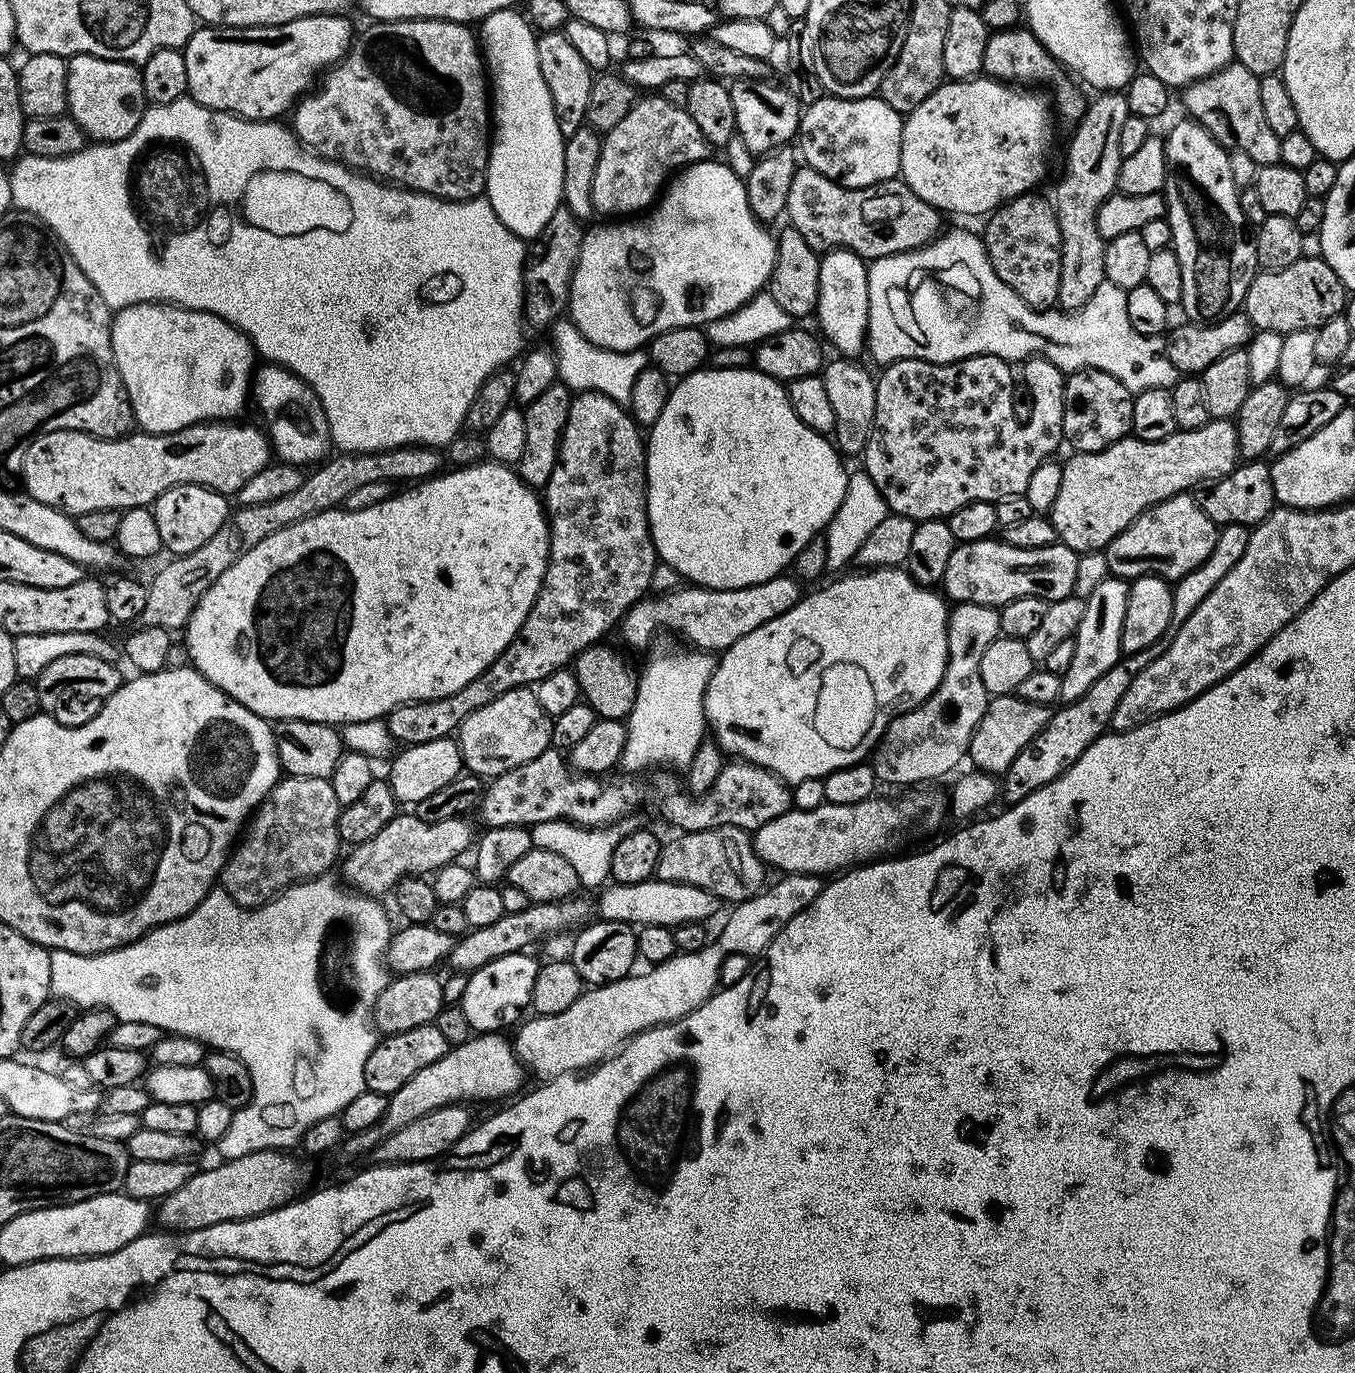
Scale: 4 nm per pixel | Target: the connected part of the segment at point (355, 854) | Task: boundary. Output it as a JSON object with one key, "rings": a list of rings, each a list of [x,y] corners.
{"rings":[[[397,814],[390,822],[386,822],[386,826],[382,826],[382,830],[378,830],[378,834],[374,834],[374,838],[366,838],[366,842],[355,845],[349,851],[352,853],[348,857],[343,857],[343,879],[365,896],[383,897],[383,892],[391,893],[405,878],[420,878],[459,861],[463,857],[460,855],[467,848],[469,851],[474,844],[470,821],[461,818],[450,822],[422,822],[422,818],[415,814]]]}

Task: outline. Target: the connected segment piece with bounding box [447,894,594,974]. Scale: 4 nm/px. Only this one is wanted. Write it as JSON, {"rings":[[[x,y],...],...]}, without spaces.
{"rings":[[[577,894],[567,896],[554,902],[542,902],[541,904],[530,903],[528,908],[518,913],[505,912],[498,922],[485,928],[474,928],[464,933],[452,945],[452,952],[447,958],[447,963],[452,972],[462,972],[471,974],[494,962],[494,958],[502,958],[506,954],[523,952],[531,949],[531,944],[536,944],[539,940],[544,940],[547,936],[552,936],[555,932],[564,932],[567,928],[571,930],[579,929],[589,923],[594,916],[594,900],[588,894]]]}

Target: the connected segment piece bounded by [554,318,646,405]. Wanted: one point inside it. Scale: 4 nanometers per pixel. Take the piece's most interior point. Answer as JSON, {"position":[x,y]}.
{"position":[583,367]}

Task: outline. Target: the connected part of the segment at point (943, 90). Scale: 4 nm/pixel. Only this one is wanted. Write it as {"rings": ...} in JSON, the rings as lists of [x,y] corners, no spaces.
{"rings":[[[983,74],[967,80],[949,79],[941,84],[938,90],[934,90],[934,94],[930,94],[930,98],[926,98],[926,102],[922,102],[922,106],[907,113],[900,151],[900,176],[904,183],[910,186],[910,190],[914,190],[914,194],[918,194],[918,198],[922,198],[922,202],[930,202],[930,206],[934,206],[942,214],[953,212],[956,216],[981,216],[981,218],[987,217],[1001,204],[1020,196],[1023,192],[1033,191],[1037,187],[1035,184],[1048,172],[1048,108],[1050,112],[1049,101],[1047,99],[1044,101],[1036,92],[1039,91],[1017,86],[1012,82],[993,80],[991,76]]]}

